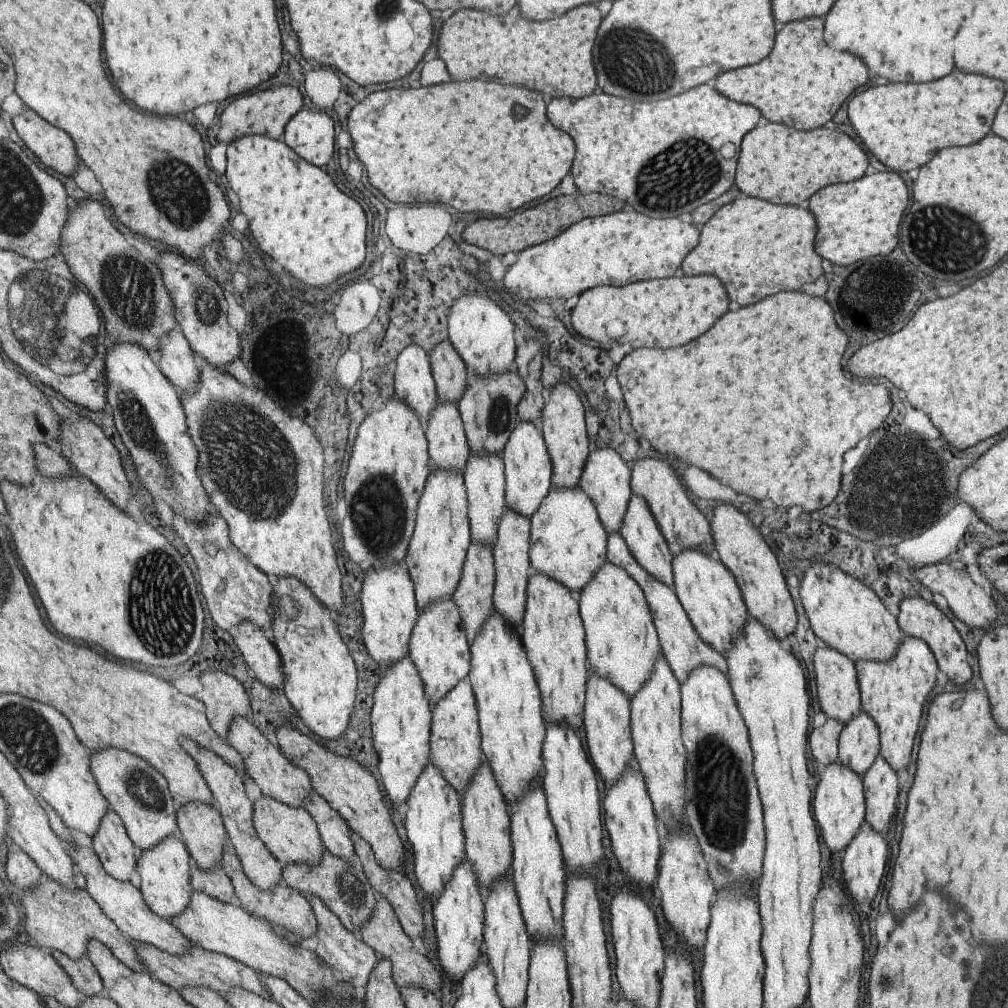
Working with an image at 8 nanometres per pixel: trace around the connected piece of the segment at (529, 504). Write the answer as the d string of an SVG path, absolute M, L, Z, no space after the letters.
M519 422L500 457L505 463L505 502L508 508L532 519L553 486L553 463L540 427Z

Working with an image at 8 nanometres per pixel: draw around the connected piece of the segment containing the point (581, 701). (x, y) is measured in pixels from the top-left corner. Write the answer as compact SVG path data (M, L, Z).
M531 571L520 633L541 688L546 722L582 731L588 680L587 646L584 646L585 626L578 614L578 602L570 596L568 589L548 575Z

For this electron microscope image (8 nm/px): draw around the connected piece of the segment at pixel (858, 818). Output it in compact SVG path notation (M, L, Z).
M840 762L830 763L820 769L820 781L814 794L814 818L822 840L832 852L842 852L855 837L865 821L865 796L863 779L850 767Z

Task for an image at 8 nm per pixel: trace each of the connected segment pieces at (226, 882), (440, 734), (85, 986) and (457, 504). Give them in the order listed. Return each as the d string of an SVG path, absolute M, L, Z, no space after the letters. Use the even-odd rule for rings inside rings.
M193 862L191 884L194 891L201 890L223 903L230 903L232 897L236 895L232 881L220 867L213 871L203 871Z
M468 679L460 681L441 701L434 707L433 716L433 764L440 768L444 778L461 791L466 792L473 774L480 767L480 731L476 712L476 694L472 694Z
M53 951L52 955L66 970L74 986L84 997L104 993L101 975L98 974L93 962L87 956L73 959L60 951Z
M444 469L431 472L421 497L422 506L417 506L418 534L413 534L414 542L409 542L409 552L404 560L414 583L420 612L440 599L452 600L472 542L468 491L463 474Z

